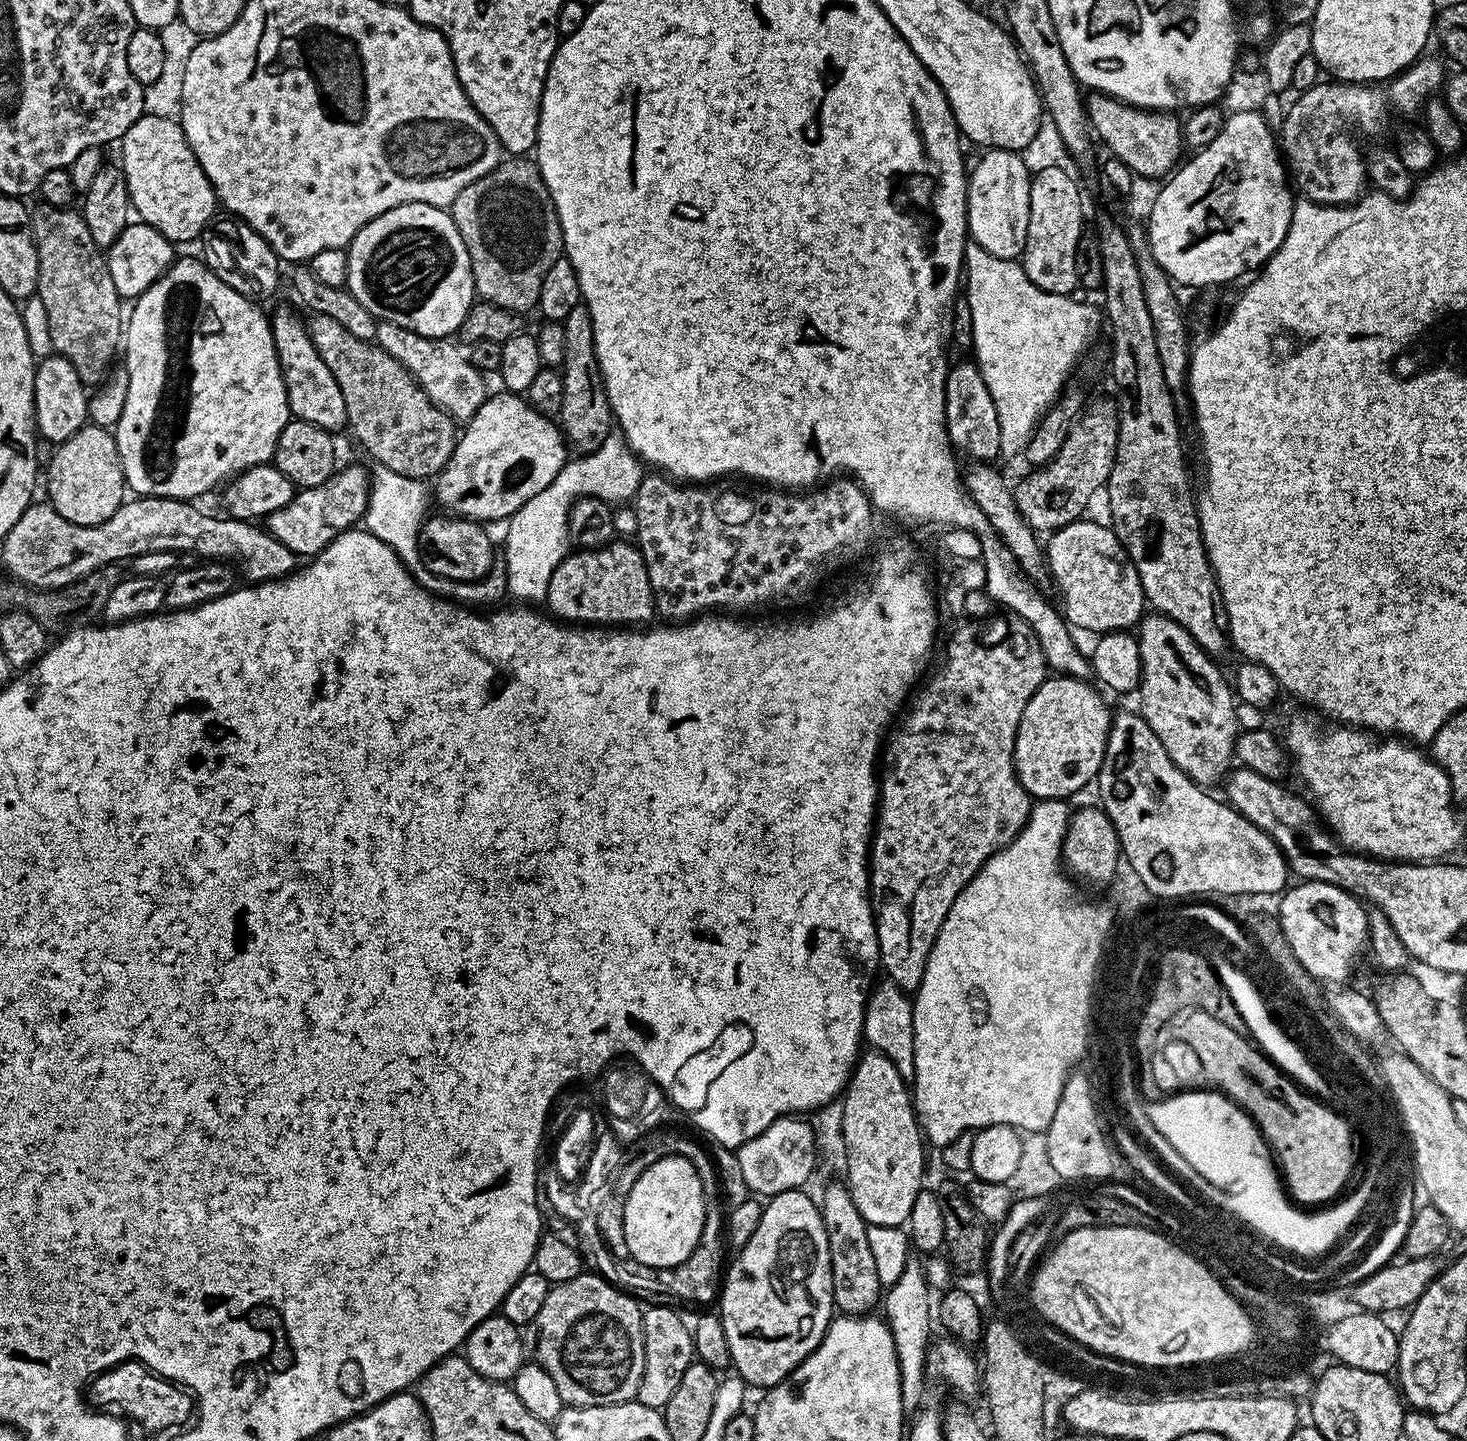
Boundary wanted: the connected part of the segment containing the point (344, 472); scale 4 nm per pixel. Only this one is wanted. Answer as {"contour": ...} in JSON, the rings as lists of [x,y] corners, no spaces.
{"contour":[[[360,464],[341,467],[329,480],[322,482],[322,486],[299,489],[296,497],[282,506],[282,510],[274,510],[274,514],[266,518],[266,530],[298,558],[315,558],[336,536],[355,529],[363,521],[364,511],[368,509],[369,489],[367,467],[364,469]]]}

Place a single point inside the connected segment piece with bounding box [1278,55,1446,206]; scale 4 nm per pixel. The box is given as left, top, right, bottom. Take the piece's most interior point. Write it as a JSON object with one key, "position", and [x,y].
{"position":[1322,157]}

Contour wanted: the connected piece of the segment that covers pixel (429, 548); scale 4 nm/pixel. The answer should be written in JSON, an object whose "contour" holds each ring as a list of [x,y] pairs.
{"contour":[[[440,514],[444,516],[429,515],[425,519],[423,526],[420,527],[420,551],[424,565],[434,574],[442,578],[451,580],[480,580],[493,568],[494,561],[497,559],[498,552],[492,549],[492,540],[488,537],[488,532],[483,523],[466,520],[462,516],[451,514]]]}

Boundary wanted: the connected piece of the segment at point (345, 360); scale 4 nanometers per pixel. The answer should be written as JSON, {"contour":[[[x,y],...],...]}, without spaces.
{"contour":[[[321,312],[309,315],[306,323],[314,350],[322,354],[322,362],[326,362],[342,390],[342,398],[346,398],[347,427],[352,428],[361,446],[376,459],[375,463],[411,480],[427,481],[439,476],[456,449],[457,421],[447,416],[425,394],[406,366],[386,354],[379,344],[354,338],[350,330]]]}

